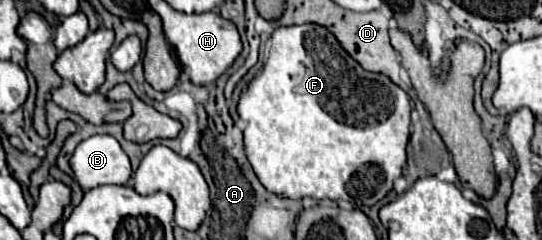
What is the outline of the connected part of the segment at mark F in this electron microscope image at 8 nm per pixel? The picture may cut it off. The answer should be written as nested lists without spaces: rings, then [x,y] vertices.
[[[303,24],[277,28],[271,42],[269,60],[265,62],[263,72],[247,84],[237,104],[237,114],[245,124],[247,160],[259,182],[279,198],[309,196],[317,200],[347,200],[357,208],[383,200],[407,164],[405,148],[411,124],[409,94],[387,76],[365,72],[323,26]]]

